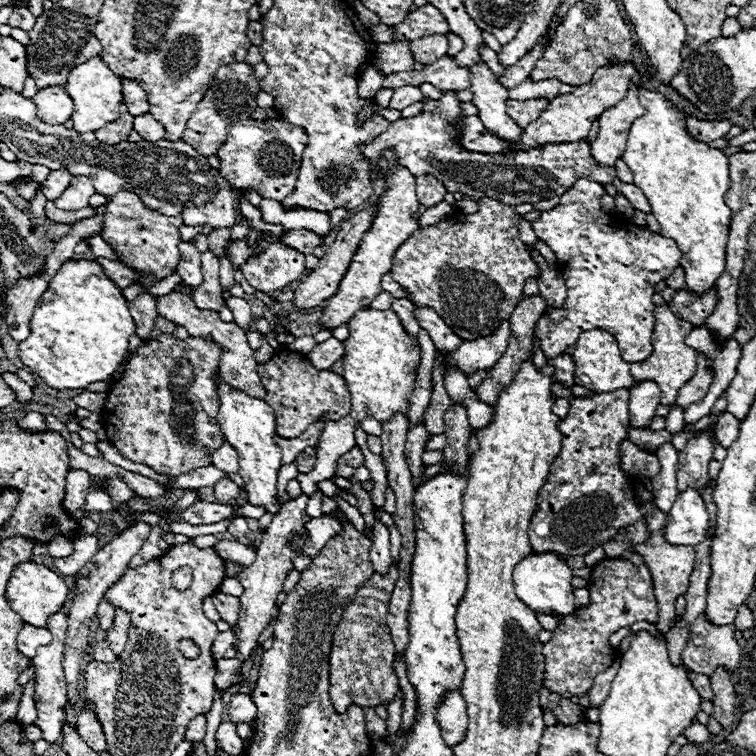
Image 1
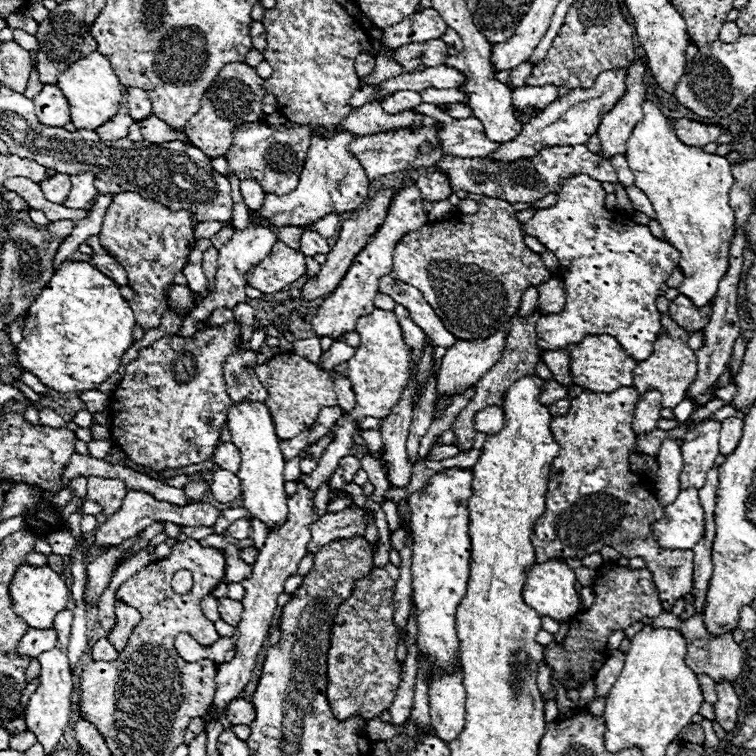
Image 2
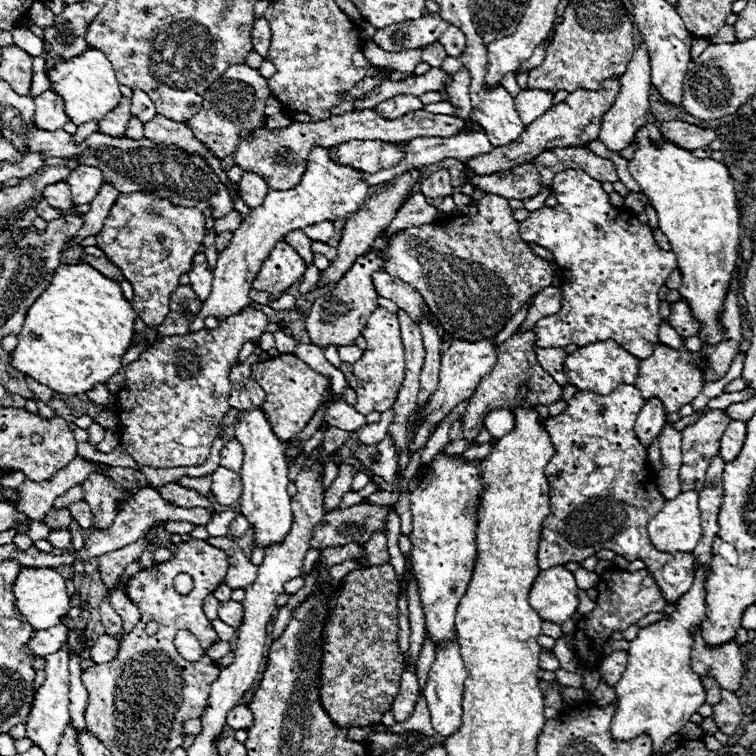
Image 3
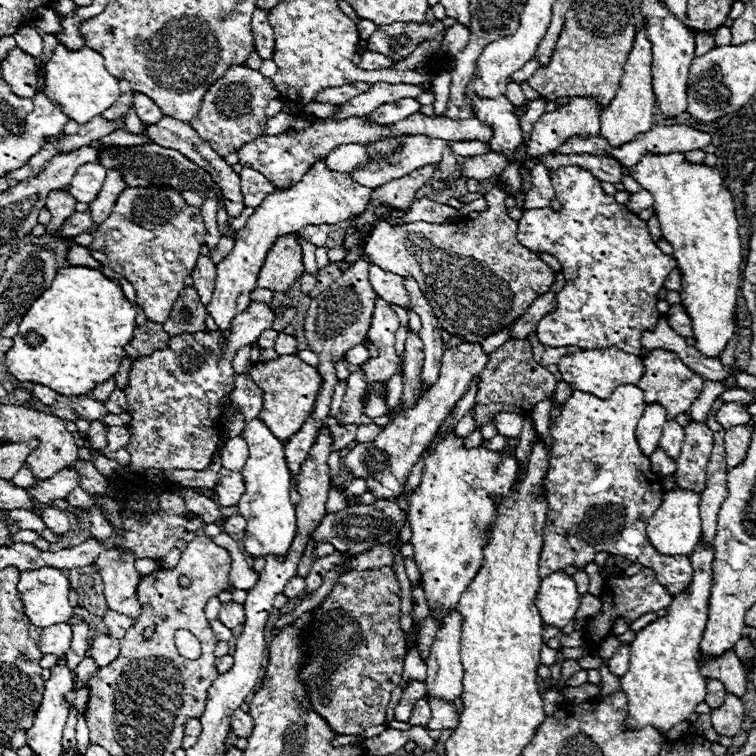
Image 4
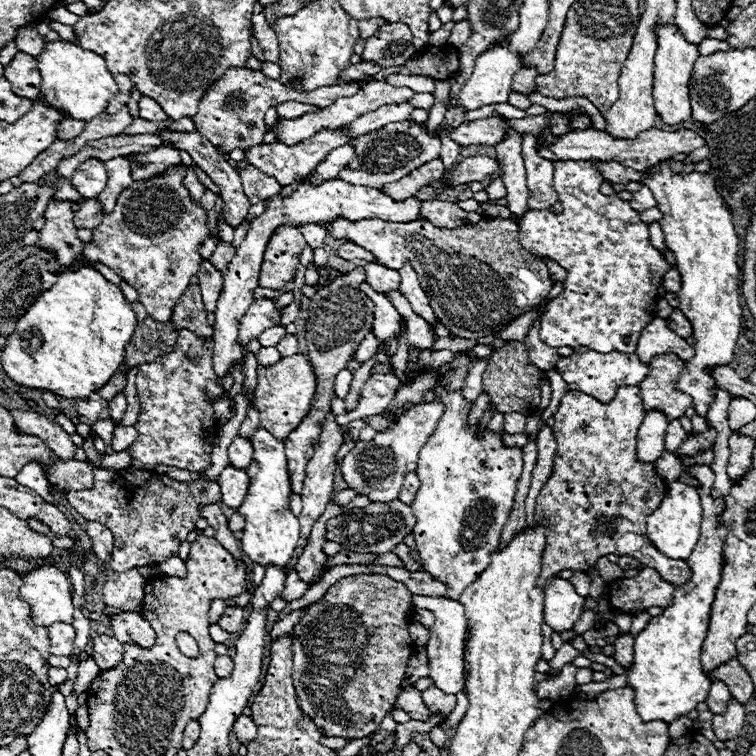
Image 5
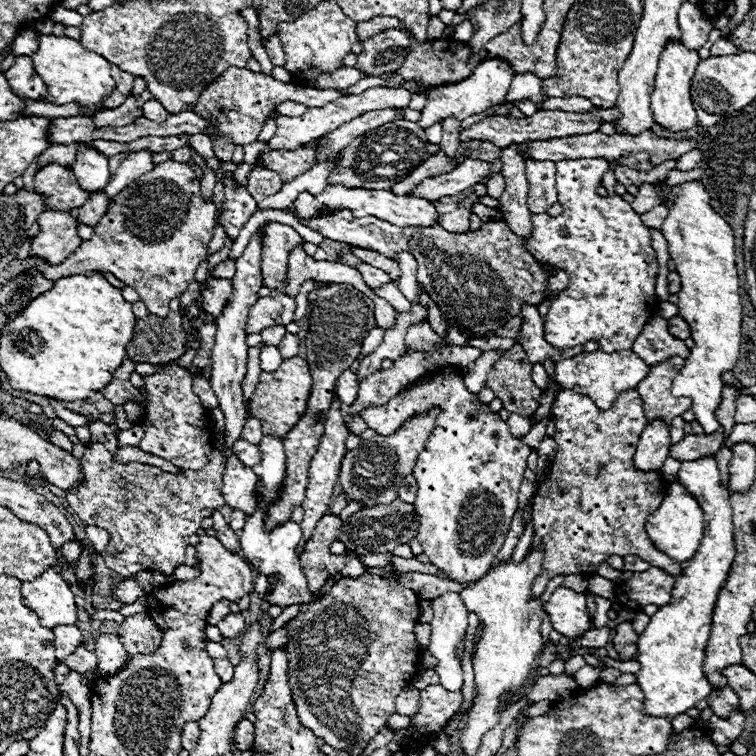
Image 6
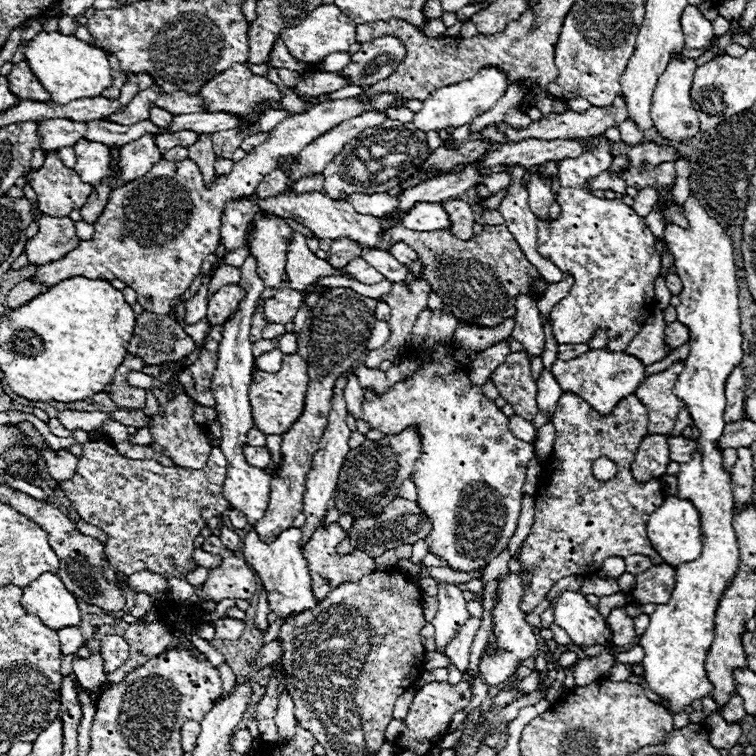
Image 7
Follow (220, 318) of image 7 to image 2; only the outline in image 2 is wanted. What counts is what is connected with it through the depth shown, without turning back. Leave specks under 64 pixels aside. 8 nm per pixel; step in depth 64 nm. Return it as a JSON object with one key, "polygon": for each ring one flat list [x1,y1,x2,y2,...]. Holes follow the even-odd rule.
{"polygon":[[192,248,190,250,190,256,188,256,188,266,184,266,184,272,186,276,186,286,192,290,192,292,202,292,206,288,206,276,204,276,204,270,202,270,202,252,198,248]]}

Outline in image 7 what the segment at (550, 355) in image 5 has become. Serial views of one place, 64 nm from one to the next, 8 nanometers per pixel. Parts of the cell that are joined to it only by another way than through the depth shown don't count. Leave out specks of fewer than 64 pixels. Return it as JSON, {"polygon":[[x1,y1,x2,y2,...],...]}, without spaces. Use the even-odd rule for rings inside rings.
{"polygon":[[524,294,516,298,516,326,512,338,518,340,530,358,540,356,544,352,544,326,540,320,540,312,536,302],[562,344,558,347,557,359,570,360,588,352,588,344]]}

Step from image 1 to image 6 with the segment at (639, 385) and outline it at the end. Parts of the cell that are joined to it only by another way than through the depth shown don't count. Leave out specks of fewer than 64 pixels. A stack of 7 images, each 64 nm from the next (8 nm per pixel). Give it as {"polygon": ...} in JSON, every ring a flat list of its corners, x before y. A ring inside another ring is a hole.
{"polygon":[[650,420,638,440,634,466,638,466,638,470,660,470,662,462,668,456,668,450,670,450,668,426,664,426,664,422,660,420]]}

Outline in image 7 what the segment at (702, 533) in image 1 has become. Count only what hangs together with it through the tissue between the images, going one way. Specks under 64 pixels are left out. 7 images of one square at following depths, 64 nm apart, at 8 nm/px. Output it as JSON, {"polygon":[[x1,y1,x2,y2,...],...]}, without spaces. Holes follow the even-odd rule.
{"polygon":[[668,496,660,510,656,510,650,518,648,518,648,538,652,542,652,546,656,548,656,552,660,556,664,556,664,560,672,566,678,566,682,562,692,562,700,556,702,550,702,522,700,522,700,512,696,510,696,506,684,498,678,496]]}

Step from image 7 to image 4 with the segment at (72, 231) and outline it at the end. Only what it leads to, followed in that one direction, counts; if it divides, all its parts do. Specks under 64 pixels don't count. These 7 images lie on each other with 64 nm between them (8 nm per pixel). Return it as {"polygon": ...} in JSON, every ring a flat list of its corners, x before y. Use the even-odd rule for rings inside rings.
{"polygon":[[52,190,52,194,48,194,46,208,52,214,52,220,46,224,48,234,54,234,56,230,60,230,64,218,68,218,74,212,74,204,76,200,70,196,68,190],[68,240,68,244,70,244,70,252,68,252,68,262,70,262,70,266,88,266,88,268,98,268,98,270,102,270,102,264,96,262,96,260,90,256,88,248,78,246,74,240]]}

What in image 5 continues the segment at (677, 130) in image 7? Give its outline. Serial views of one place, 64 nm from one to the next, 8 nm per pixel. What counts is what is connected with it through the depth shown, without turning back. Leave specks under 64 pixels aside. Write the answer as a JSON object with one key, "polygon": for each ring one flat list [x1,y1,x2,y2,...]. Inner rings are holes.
{"polygon":[[676,24,672,26,656,26,656,56,654,56,654,108,658,116,666,124,678,124,682,120,688,120,690,114,690,98,688,98,688,82,692,74,692,66,696,62,698,48,690,42,686,42,684,34,678,30]]}

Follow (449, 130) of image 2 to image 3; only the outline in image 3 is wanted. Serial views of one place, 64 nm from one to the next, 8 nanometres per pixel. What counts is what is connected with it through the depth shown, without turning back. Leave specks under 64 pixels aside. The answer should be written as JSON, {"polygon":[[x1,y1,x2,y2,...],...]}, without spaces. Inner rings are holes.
{"polygon":[[470,120,470,126,472,126,470,130,460,130,458,134,448,136,448,138,440,138,440,136,430,136,430,138,420,136,420,138,414,138,412,142,406,144,406,148,404,148,406,156,404,156,404,160,396,168,392,168,392,170,380,170,376,174,364,174,364,180,370,186,374,186,374,184,390,180,390,178,394,178,394,176,398,176,398,174,402,174,402,172,406,172,410,168,420,168,420,166,426,166,426,164,436,164,436,162,440,162,444,158,456,158,460,162,466,162,468,158,474,158,474,156,480,156,480,154,488,154,488,150,494,150,494,146,490,144,486,132,480,130,480,126,474,120]]}

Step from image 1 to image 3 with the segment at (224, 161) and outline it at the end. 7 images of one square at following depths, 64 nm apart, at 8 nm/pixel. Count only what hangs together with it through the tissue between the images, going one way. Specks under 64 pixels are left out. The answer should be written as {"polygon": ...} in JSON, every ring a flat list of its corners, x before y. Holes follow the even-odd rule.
{"polygon":[[376,108,374,110,360,110,348,112,342,116,334,116,324,122,292,122,288,128,258,128,248,138,240,138,236,150,232,152,234,164,244,172,254,172,268,184,270,190,290,190,300,182,300,176,306,170,308,154,312,146,336,146,350,140,386,140,386,142,400,142,410,140,416,136,450,136,464,128,462,118,452,118,444,114,430,114,426,110,416,110,412,114,404,114,404,118,386,120,382,118]]}

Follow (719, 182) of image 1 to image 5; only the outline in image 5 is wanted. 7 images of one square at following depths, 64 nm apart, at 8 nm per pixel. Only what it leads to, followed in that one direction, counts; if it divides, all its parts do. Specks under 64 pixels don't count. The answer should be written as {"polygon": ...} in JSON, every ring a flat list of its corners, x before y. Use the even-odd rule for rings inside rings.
{"polygon":[[662,160,650,168,644,170,644,178,640,180,642,184,646,184,654,198,656,198,656,208,662,212,660,218,660,226,664,232,664,240,666,246,674,252,676,256,676,270,682,276,682,288,678,292,680,304,678,308,684,312,684,316,690,320,692,324,692,338,696,340,694,344,694,358,690,362,686,362,686,370,682,372,680,380,678,380,678,390,690,394,694,398,694,410,702,416,706,416,706,410,710,408,714,396,710,394,710,388,714,384,714,380,704,372,706,366,712,364,730,364,734,358,734,348,736,348,736,340,740,336,740,326,742,326,742,318,740,318,740,266,738,266,738,236,734,230,734,222,732,222,732,212,728,210,724,198,720,196,720,192,716,190,716,180,706,174,706,172,680,172,674,174,670,160]]}

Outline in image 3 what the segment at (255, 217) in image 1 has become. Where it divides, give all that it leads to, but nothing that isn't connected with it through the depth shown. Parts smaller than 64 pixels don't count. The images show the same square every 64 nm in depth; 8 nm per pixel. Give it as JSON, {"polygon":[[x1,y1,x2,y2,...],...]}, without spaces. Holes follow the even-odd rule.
{"polygon":[[292,230,292,232,288,232,288,236,284,236,284,240,290,244,290,246,294,246,294,250,310,264,312,262,312,258,314,258,314,254,312,254,312,250,310,250,310,244,308,244,308,236,302,232,302,230]]}

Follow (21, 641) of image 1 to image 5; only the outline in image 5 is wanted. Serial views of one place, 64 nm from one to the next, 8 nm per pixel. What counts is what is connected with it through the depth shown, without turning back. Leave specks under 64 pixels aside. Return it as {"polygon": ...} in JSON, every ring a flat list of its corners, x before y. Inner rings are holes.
{"polygon":[[52,624,48,626,48,640,50,640,50,654,56,656,70,656,72,646,74,646,74,628,72,624]]}

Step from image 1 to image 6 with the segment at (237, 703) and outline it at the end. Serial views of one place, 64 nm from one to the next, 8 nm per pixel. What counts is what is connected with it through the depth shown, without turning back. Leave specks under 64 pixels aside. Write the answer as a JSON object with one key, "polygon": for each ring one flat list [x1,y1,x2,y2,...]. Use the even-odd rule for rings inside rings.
{"polygon":[[242,718,236,726,236,732,234,732,234,746,238,750,250,750,252,748,252,742,254,742,254,724,246,718]]}

